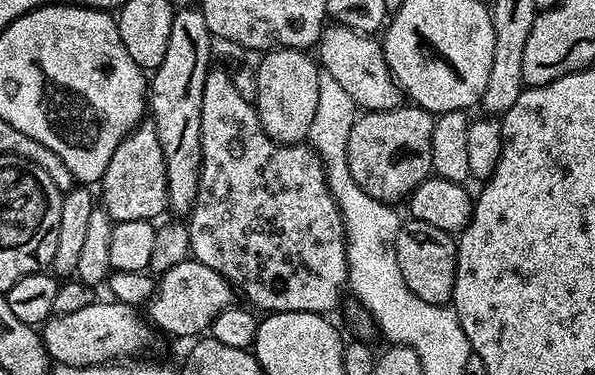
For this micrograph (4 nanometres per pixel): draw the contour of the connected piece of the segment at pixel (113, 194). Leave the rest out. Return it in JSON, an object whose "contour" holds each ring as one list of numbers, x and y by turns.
{"contour":[[138,127,111,155,107,171,99,182,100,204,115,223,118,221,153,221,167,209,167,175,159,135,151,127]]}

